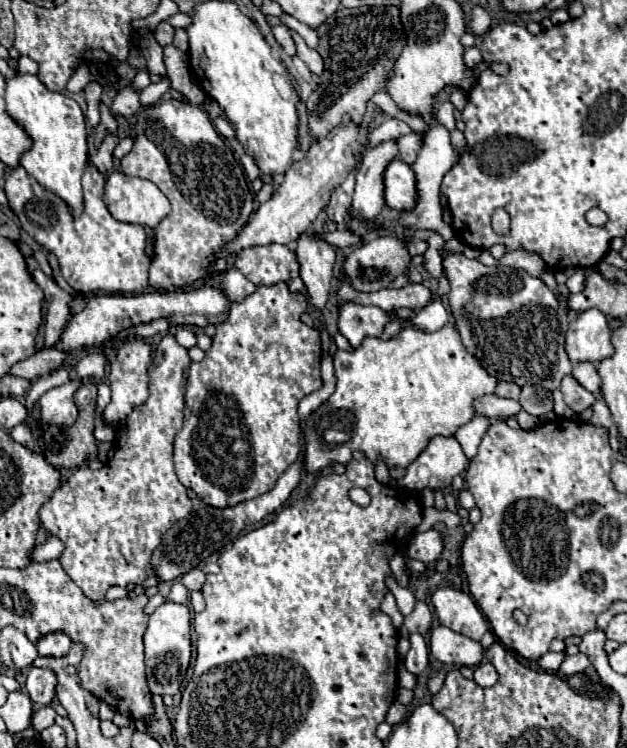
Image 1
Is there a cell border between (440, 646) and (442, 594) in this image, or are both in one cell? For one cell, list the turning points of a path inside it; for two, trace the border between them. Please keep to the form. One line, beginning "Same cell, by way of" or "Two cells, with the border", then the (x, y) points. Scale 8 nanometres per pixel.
Two cells, with the border (438, 623), (473, 640), (480, 641)

